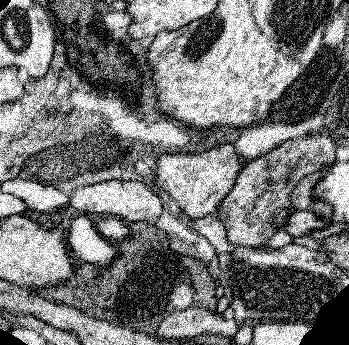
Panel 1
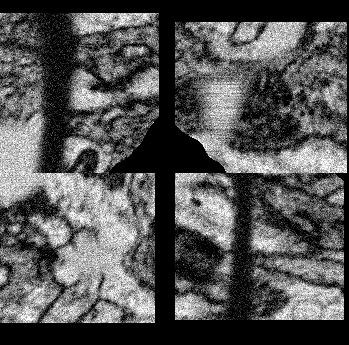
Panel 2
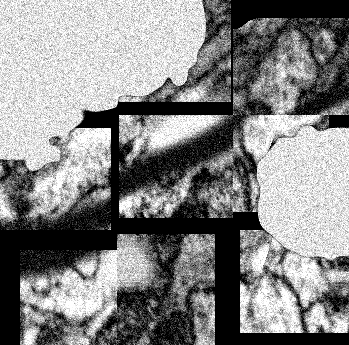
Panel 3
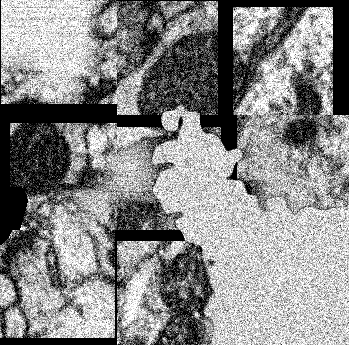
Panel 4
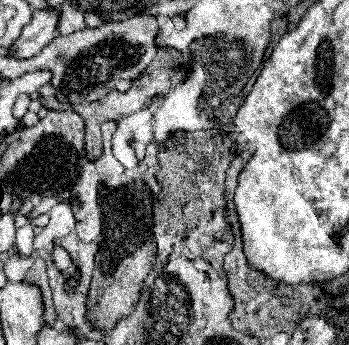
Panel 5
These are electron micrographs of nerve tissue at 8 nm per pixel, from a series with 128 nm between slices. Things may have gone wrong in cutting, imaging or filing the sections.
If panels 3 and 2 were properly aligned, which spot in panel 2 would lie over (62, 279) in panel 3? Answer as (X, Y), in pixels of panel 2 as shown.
(212, 26)

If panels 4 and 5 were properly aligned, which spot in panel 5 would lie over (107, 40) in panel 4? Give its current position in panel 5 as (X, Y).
(135, 67)

